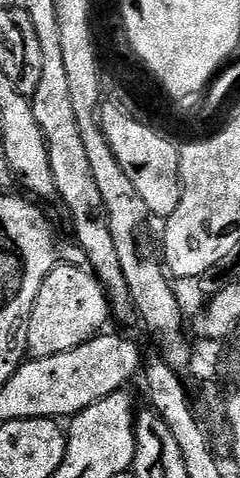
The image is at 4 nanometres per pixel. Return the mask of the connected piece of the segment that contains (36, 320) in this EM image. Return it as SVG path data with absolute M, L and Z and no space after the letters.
M60 263L49 271L45 283L41 283L27 328L27 352L32 358L61 355L61 351L81 347L109 319L107 290L90 268L82 267Z

